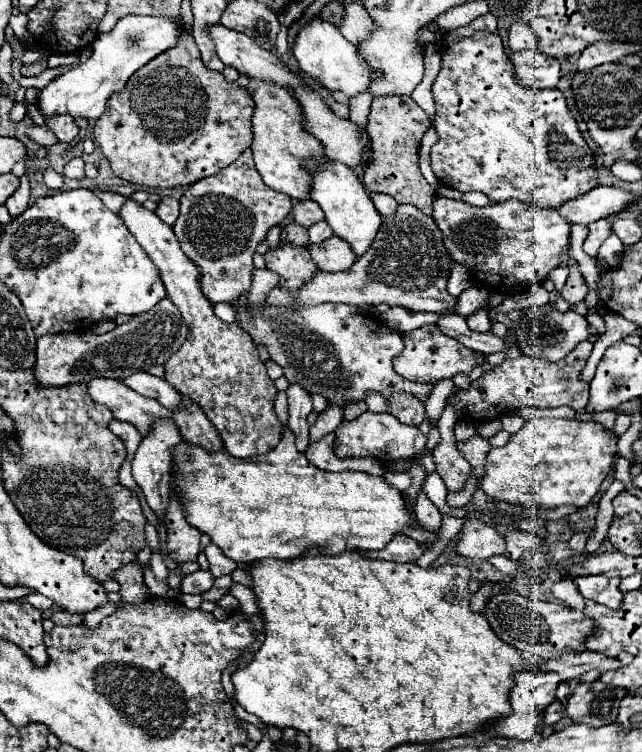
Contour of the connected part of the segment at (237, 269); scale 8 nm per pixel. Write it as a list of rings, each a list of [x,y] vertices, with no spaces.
[[[245,149],[237,161],[221,169],[217,175],[211,175],[193,183],[181,195],[181,213],[173,225],[173,231],[181,243],[183,253],[197,265],[201,275],[201,291],[211,303],[229,303],[229,301],[237,301],[245,297],[245,293],[251,289],[251,283],[253,283],[255,247],[261,241],[265,241],[271,227],[281,225],[281,221],[287,217],[289,211],[291,211],[289,195],[277,193],[263,183],[261,175],[255,169],[251,149]]]

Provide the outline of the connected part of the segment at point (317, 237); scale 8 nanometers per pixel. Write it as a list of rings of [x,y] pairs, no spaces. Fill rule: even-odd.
[[[319,221],[319,223],[313,223],[309,229],[309,243],[321,243],[329,237],[333,237],[333,229],[327,225],[327,221]]]

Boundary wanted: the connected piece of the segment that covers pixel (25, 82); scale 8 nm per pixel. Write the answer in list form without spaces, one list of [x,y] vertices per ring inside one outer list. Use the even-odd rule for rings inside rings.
[[[63,65],[63,67],[55,67],[55,69],[45,69],[41,75],[35,75],[35,77],[21,77],[19,79],[19,85],[21,87],[37,87],[37,89],[43,89],[43,87],[47,87],[47,83],[51,81],[51,79],[55,79],[57,75],[61,75],[61,73],[65,73],[69,67],[67,65]]]

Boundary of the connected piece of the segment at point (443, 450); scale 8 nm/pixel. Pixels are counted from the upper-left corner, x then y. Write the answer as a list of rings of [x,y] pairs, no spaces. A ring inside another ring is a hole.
[[[447,407],[437,423],[441,440],[435,449],[431,449],[431,455],[437,465],[437,473],[441,475],[449,491],[463,489],[463,483],[471,475],[471,465],[457,449],[454,435],[455,421],[457,421],[455,411]]]

